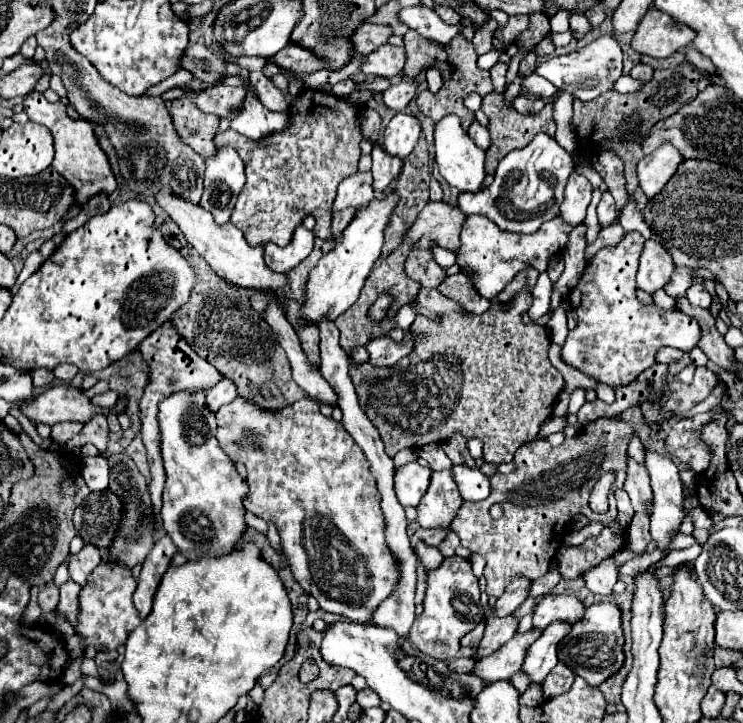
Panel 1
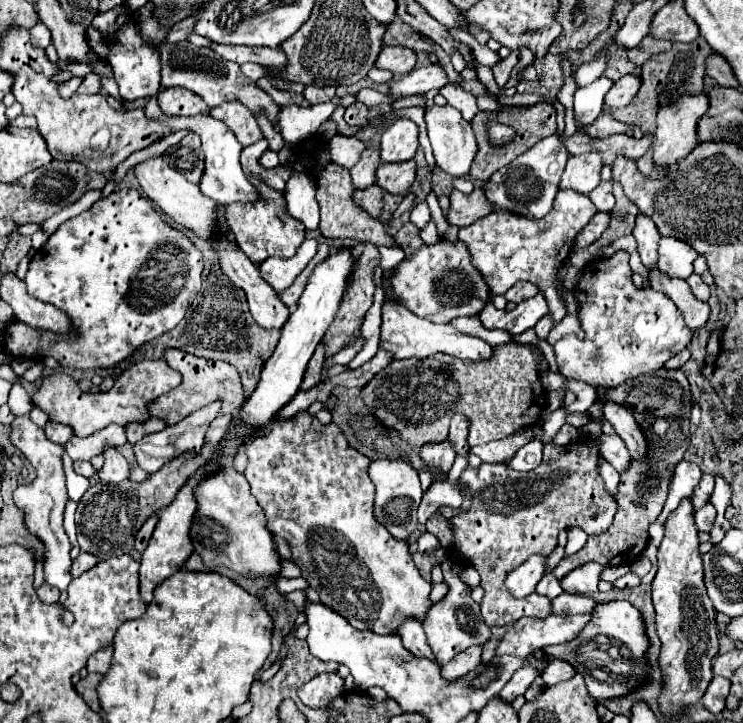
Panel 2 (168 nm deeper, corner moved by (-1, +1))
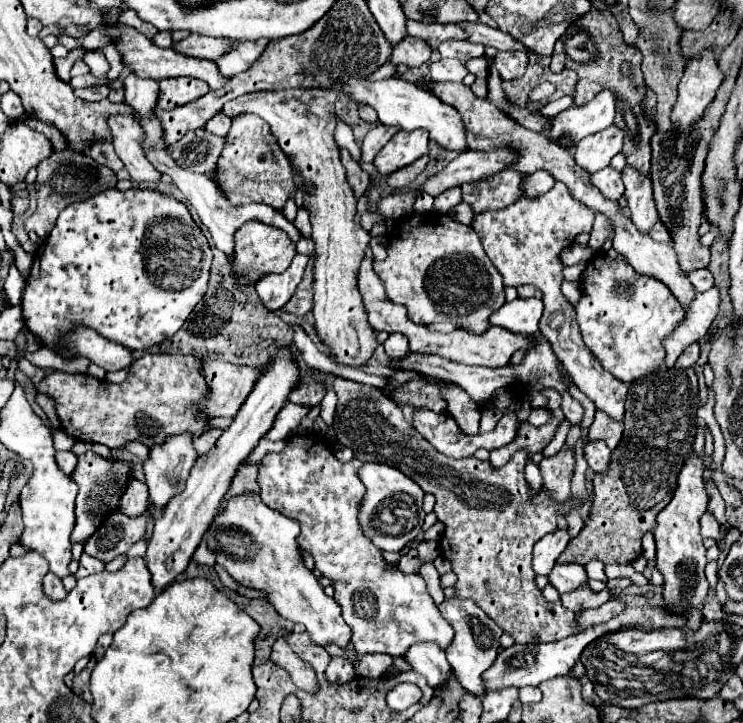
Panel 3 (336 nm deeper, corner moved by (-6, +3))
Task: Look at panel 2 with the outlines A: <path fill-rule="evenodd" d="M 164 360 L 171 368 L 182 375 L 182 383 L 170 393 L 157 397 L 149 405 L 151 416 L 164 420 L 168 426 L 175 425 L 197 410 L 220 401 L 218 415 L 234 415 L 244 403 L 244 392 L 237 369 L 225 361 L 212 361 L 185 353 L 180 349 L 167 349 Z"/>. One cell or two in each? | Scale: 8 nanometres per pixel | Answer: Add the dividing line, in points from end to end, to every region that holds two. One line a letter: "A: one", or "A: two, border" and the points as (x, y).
A: one

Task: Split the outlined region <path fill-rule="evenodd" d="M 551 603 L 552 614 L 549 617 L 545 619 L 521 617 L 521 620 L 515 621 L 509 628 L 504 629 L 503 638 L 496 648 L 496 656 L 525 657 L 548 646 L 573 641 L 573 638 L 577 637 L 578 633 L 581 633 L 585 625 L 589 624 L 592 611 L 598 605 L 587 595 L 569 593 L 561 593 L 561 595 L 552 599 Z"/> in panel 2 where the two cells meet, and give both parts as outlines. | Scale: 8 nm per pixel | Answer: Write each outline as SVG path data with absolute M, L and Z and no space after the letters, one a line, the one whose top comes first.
M561 593L552 599L552 614L569 616L592 613L598 605L591 597L582 594Z
M592 613L569 616L551 614L545 619L521 617L521 620L504 629L496 656L525 657L548 646L573 641L591 618Z

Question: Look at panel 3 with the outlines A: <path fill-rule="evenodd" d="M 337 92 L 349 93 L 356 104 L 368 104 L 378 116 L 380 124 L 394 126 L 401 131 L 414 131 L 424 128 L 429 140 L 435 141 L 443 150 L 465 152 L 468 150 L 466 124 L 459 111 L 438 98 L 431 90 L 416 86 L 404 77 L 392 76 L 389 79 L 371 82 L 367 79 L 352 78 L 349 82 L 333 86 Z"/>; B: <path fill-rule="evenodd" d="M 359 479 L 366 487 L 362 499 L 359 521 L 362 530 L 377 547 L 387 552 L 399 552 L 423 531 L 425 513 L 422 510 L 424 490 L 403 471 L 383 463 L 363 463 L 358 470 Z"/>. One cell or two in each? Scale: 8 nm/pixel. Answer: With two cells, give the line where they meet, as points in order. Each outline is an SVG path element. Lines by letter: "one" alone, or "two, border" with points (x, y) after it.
A: one
B: one

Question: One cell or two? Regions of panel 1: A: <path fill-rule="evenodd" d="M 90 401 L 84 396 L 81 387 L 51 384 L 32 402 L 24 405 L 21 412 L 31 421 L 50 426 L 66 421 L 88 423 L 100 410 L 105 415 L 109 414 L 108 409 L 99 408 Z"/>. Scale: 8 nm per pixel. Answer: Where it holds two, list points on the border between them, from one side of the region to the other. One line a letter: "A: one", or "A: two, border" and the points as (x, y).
A: one

